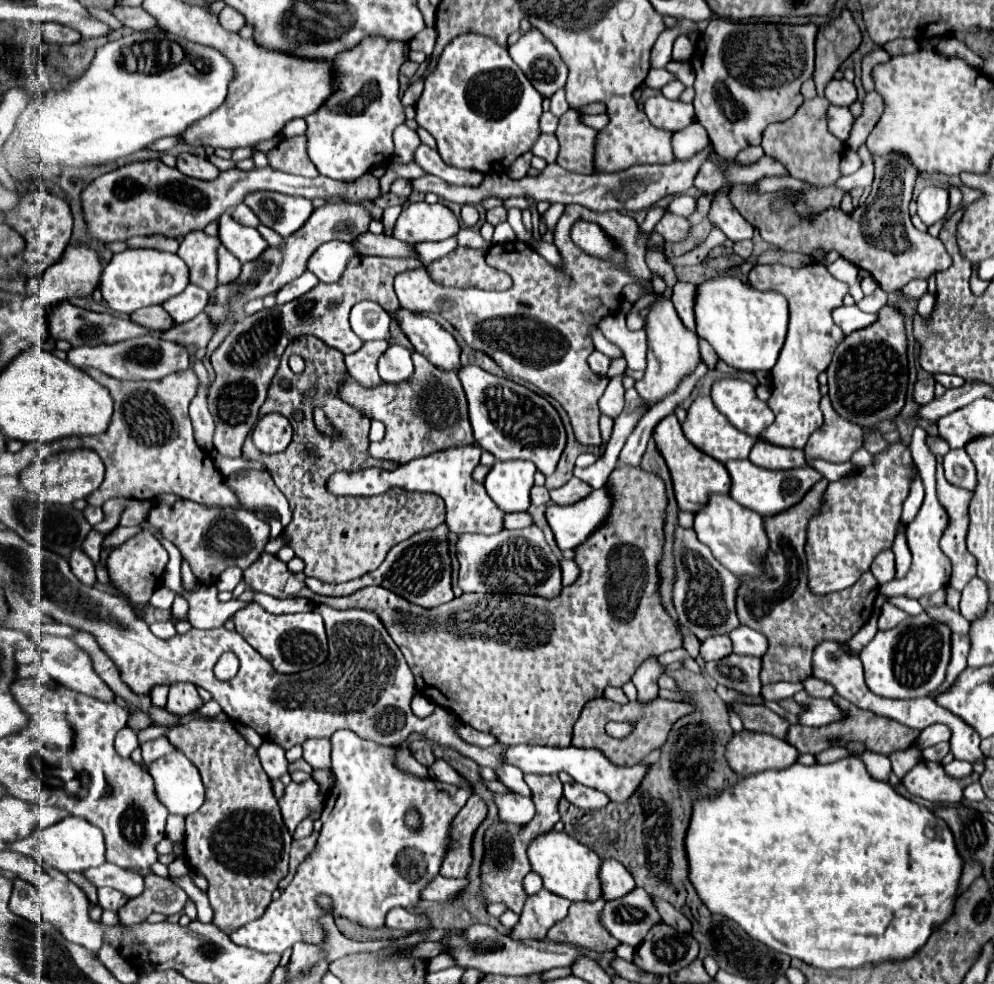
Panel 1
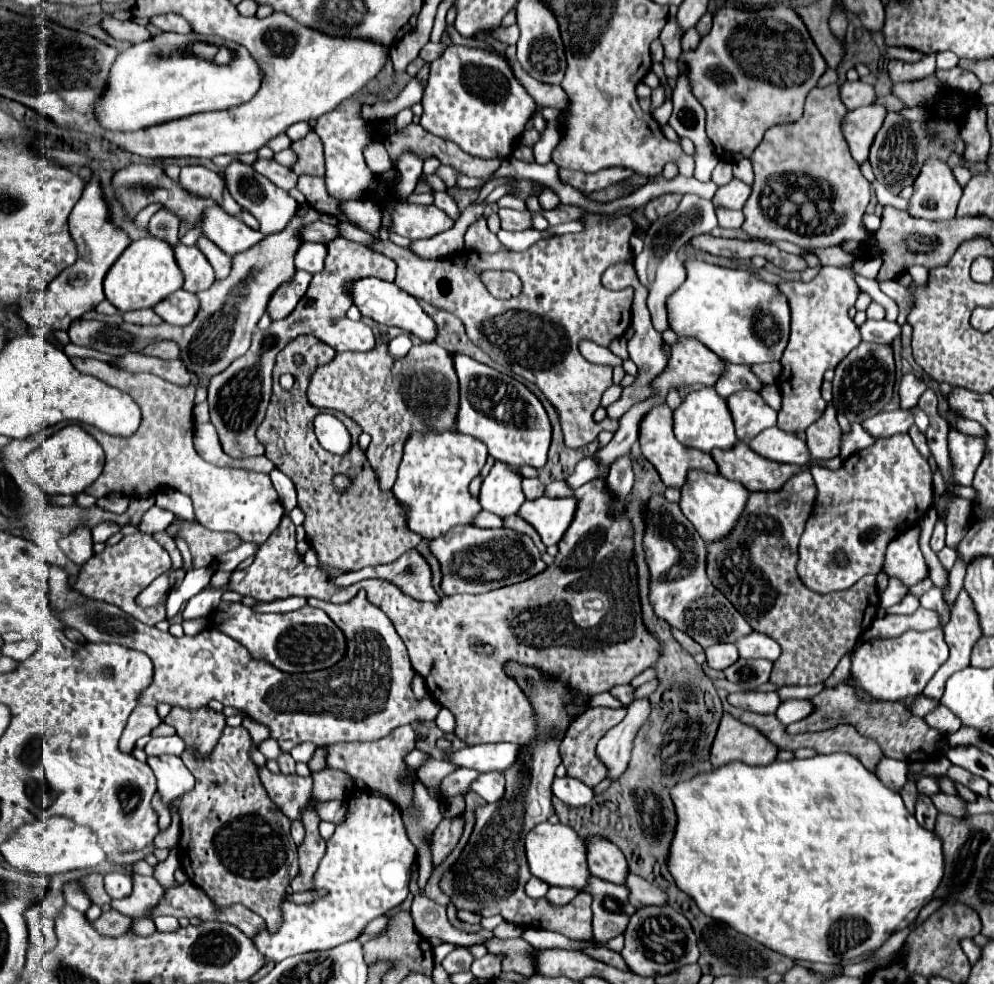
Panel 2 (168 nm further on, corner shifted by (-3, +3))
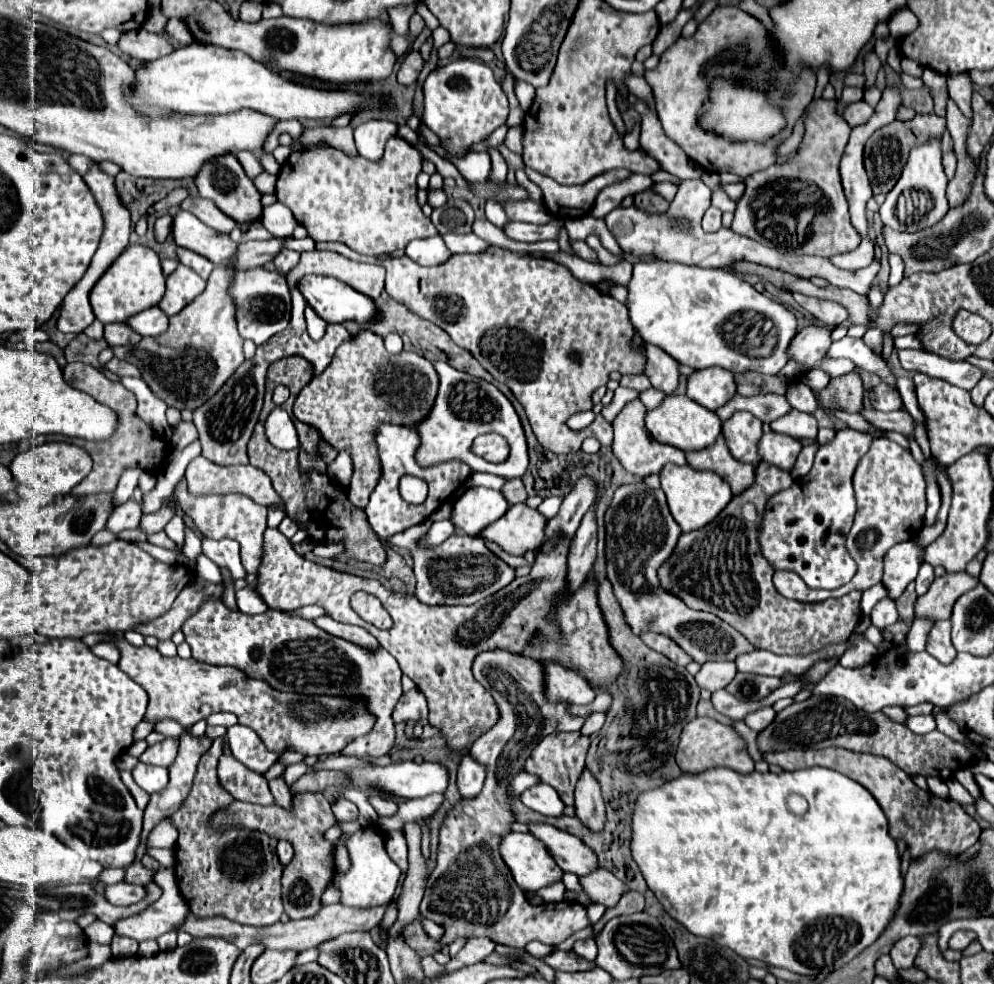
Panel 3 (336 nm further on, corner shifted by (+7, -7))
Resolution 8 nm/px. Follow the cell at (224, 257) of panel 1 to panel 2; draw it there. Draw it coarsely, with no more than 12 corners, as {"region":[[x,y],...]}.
{"region":[[199,237],[195,243],[215,269],[217,279],[227,277],[231,257],[213,241]]}

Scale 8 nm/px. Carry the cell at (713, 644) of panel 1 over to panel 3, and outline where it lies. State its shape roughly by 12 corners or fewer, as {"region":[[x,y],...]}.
{"region":[[731,661],[703,663],[695,679],[713,693],[727,687],[737,669]]}

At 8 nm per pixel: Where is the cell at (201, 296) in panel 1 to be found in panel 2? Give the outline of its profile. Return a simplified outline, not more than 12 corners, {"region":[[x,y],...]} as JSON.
{"region":[[183,289],[159,301],[153,311],[169,325],[189,325],[197,295]]}

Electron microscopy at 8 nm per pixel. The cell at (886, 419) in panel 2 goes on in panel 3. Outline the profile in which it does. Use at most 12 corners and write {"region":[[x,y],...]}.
{"region":[[839,429],[809,475],[769,499],[759,529],[775,569],[809,589],[857,571],[845,549],[851,477],[873,435]]}

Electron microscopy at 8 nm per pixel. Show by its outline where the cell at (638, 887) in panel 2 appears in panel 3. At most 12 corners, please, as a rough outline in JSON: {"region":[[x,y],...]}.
{"region":[[611,871],[581,877],[595,903],[615,907],[627,887]]}

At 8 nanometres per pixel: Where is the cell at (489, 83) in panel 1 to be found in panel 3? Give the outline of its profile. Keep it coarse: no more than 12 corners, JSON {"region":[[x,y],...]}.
{"region":[[483,61],[433,69],[423,123],[453,157],[509,117]]}

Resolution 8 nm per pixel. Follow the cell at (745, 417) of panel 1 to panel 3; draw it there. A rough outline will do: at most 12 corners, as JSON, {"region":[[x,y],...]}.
{"region":[[747,411],[723,423],[723,439],[741,463],[759,463],[763,423]]}

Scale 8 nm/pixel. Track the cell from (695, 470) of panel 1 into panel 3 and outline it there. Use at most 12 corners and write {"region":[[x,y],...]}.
{"region":[[631,401],[613,421],[613,453],[645,479],[685,453],[645,427],[647,407]]}

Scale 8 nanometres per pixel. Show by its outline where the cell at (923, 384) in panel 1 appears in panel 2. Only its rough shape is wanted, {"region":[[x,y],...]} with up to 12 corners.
{"region":[[913,373],[899,381],[901,409],[917,405],[927,385]]}

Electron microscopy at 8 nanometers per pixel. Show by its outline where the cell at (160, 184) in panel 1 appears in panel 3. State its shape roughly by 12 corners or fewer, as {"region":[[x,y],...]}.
{"region":[[267,171],[253,179],[259,193],[275,193],[277,175]]}

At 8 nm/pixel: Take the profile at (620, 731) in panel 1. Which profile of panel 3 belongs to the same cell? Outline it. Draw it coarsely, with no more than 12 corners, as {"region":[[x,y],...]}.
{"region":[[583,769],[575,789],[577,817],[601,831],[605,803],[601,785]]}

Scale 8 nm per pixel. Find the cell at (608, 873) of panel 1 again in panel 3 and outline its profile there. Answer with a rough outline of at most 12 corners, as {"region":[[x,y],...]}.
{"region":[[545,823],[529,825],[563,871],[581,877],[599,867],[595,851]]}

